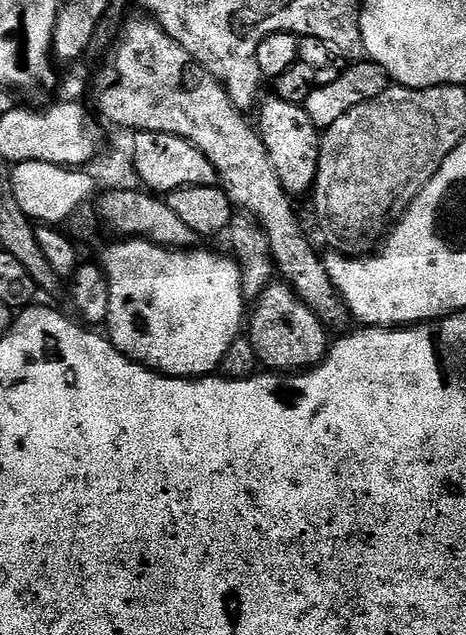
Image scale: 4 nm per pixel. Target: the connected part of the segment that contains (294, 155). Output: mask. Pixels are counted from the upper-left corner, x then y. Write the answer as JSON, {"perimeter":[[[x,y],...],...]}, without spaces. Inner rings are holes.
{"perimeter":[[[269,96],[263,102],[264,99],[258,106],[258,111],[260,110],[258,129],[262,144],[266,144],[270,164],[274,164],[274,172],[278,176],[278,181],[282,183],[282,188],[289,196],[307,195],[316,185],[321,131],[314,124],[314,120],[310,120],[303,106],[295,106],[275,96]]]}

